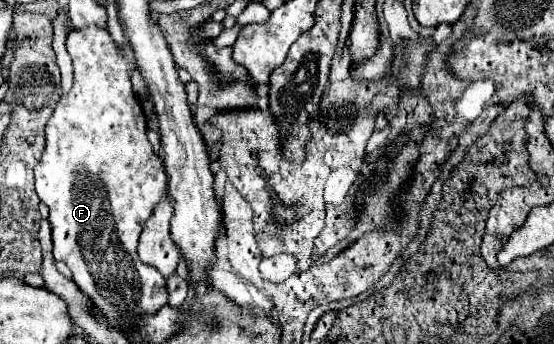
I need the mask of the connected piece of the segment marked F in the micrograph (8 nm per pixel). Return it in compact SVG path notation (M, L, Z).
M73 29L67 37L67 51L73 59L73 87L71 91L57 103L51 119L47 121L45 127L45 151L41 155L41 161L35 167L35 189L39 199L49 205L49 223L53 227L53 257L57 261L63 261L71 273L73 273L73 281L77 283L77 287L99 307L103 309L103 313L107 313L107 317L117 319L117 321L129 321L131 317L137 317L139 313L155 313L155 309L161 309L163 305L167 305L167 289L165 289L165 279L161 277L161 273L157 269L151 269L149 265L143 265L137 257L137 241L141 235L141 229L145 225L145 221L151 217L155 205L163 199L165 191L167 191L167 177L163 173L163 165L159 161L159 157L153 153L153 147L145 135L147 123L145 123L145 115L143 109L131 89L131 71L135 69L135 57L131 53L129 47L125 47L125 55L121 55L111 39L111 35L103 29L83 29L77 31Z

